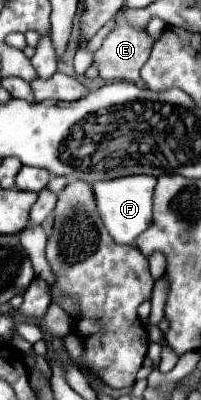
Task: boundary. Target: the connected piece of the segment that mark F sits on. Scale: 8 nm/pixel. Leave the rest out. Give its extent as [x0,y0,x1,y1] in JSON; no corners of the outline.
[92,175,156,245]

